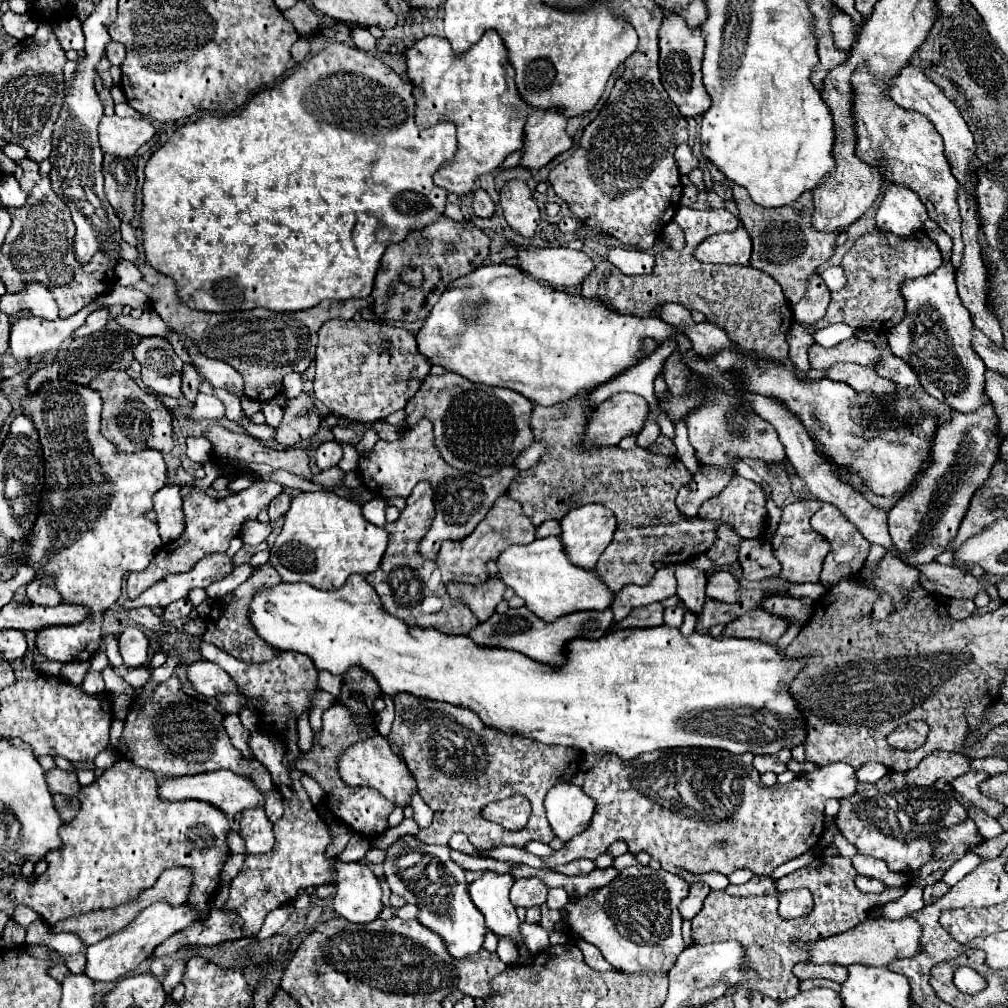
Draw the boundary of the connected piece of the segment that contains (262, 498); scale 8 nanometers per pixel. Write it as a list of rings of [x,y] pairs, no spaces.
[[[257,480],[253,486],[249,486],[243,492],[229,494],[227,498],[213,498],[205,492],[189,492],[183,496],[183,512],[185,512],[185,530],[183,534],[173,542],[165,544],[157,556],[151,560],[149,568],[145,572],[131,572],[127,576],[127,596],[135,600],[141,592],[145,592],[149,586],[153,586],[157,580],[163,580],[167,574],[181,574],[189,572],[205,554],[209,552],[225,552],[229,548],[231,538],[239,536],[241,526],[247,520],[255,520],[257,514],[283,490],[277,482],[261,482]]]

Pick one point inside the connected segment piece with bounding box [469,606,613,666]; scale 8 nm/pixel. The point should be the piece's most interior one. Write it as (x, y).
(519, 629)

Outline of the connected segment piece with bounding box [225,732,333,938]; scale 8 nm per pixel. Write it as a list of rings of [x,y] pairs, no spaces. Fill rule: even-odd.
[[[259,732],[251,734],[249,746],[255,758],[269,770],[269,774],[273,776],[273,782],[279,784],[279,792],[283,796],[283,806],[285,806],[285,814],[275,822],[275,838],[277,838],[275,848],[277,850],[269,854],[259,854],[259,856],[245,856],[243,868],[231,880],[231,892],[225,904],[225,908],[235,910],[243,918],[245,922],[243,928],[245,928],[247,938],[255,938],[265,916],[271,910],[285,906],[289,900],[293,902],[299,888],[331,882],[333,862],[325,858],[325,848],[331,842],[329,830],[323,824],[323,820],[317,816],[303,784],[299,780],[293,782],[289,778],[289,768],[283,764],[285,748],[277,740]],[[267,886],[271,886],[271,890],[267,890]]]

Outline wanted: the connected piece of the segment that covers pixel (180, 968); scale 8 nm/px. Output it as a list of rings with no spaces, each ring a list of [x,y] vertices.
[[[184,958],[175,963],[164,977],[162,985],[166,993],[167,1003],[173,1002],[173,998],[171,998],[171,990],[173,990],[177,984],[181,983],[181,978],[183,977],[185,969],[185,962],[187,962],[187,960],[189,960],[189,958]]]

